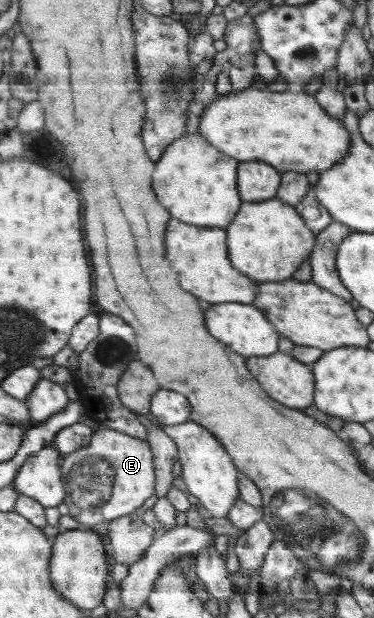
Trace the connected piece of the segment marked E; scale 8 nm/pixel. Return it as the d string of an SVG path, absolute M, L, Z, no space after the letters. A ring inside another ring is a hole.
M100 427L93 442L84 449L65 456L64 485L68 489L66 504L70 514L87 526L116 520L143 509L156 491L156 467L148 441L130 437L109 427Z

